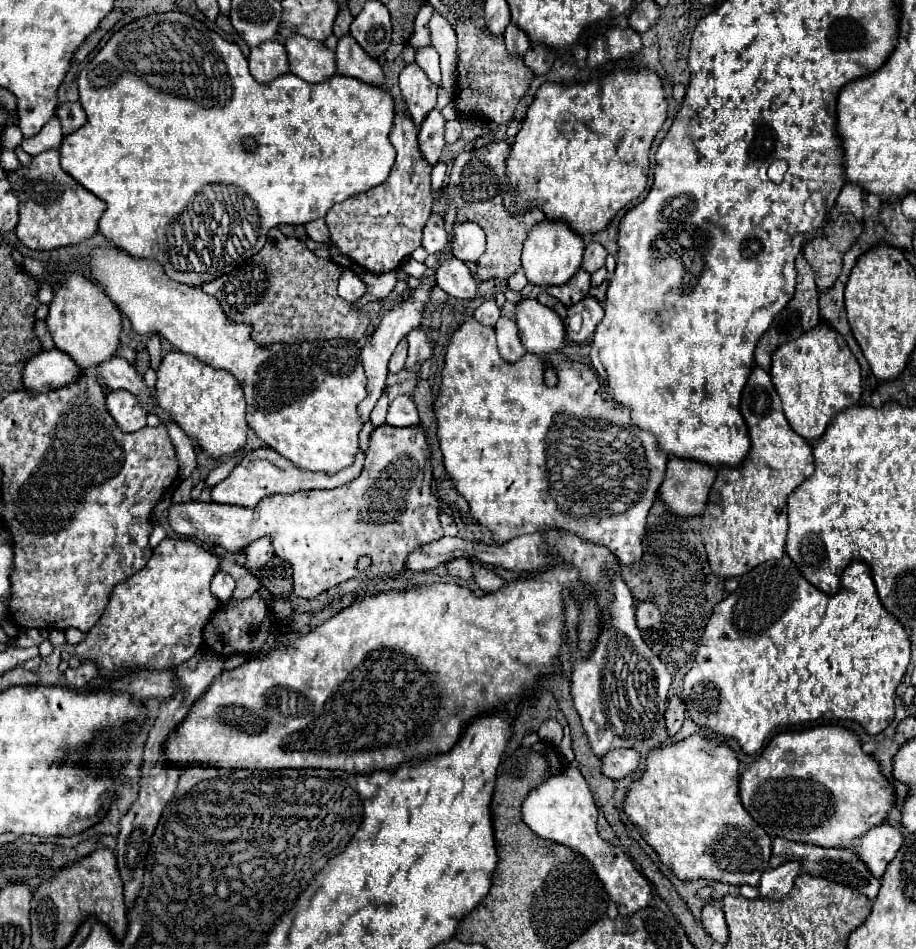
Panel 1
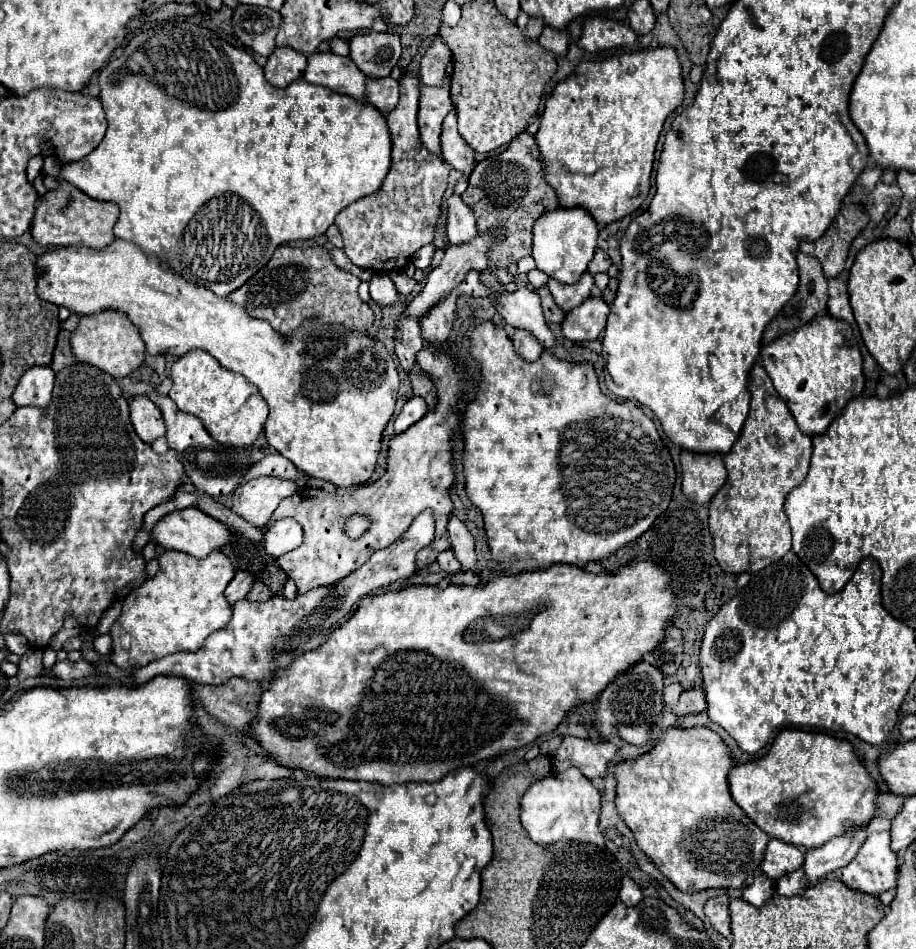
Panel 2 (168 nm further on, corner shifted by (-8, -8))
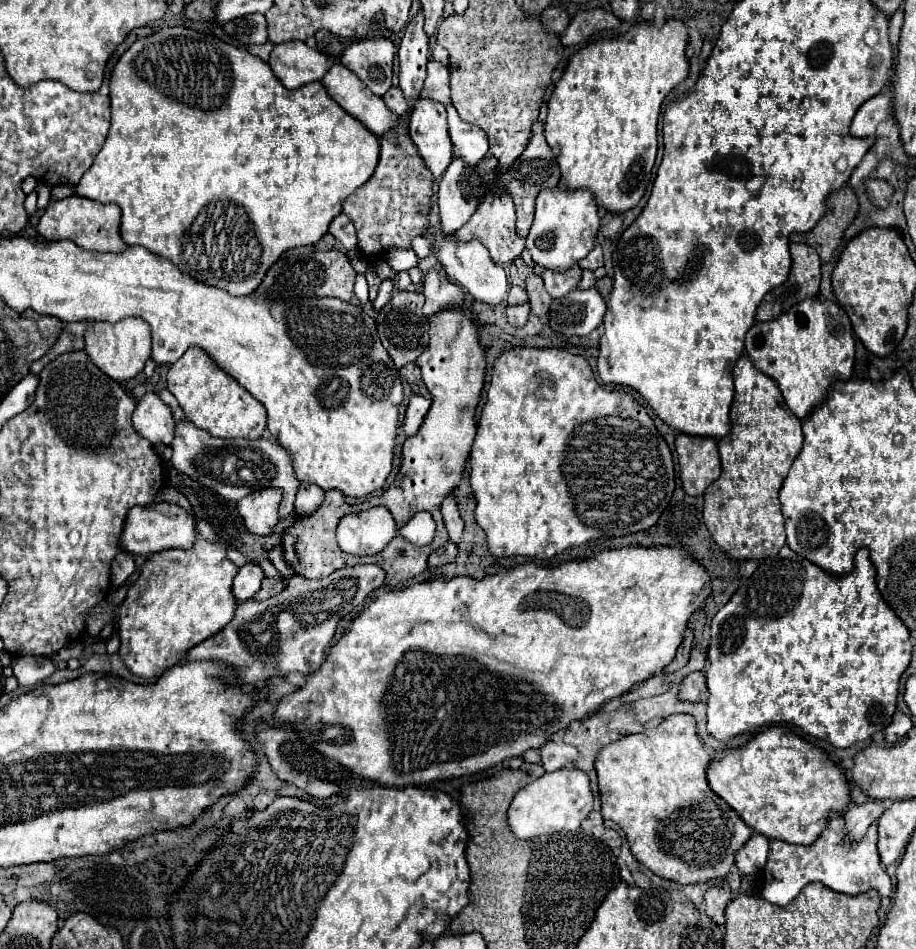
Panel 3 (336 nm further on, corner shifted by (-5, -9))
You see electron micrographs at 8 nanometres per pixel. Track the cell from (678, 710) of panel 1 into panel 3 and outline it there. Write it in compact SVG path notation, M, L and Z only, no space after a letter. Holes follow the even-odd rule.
M695 671L683 679L679 689L679 699L705 701L705 695L707 695L707 685L705 685L703 671Z

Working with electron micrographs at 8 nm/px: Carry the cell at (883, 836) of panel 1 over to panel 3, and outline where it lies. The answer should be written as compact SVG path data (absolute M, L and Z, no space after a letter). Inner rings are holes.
M839 813L833 815L827 823L827 833L817 839L811 845L789 845L783 841L771 841L769 845L769 859L767 865L755 875L755 889L757 893L775 905L789 905L799 891L813 883L821 881L825 887L837 893L857 895L865 893L869 889L877 889L881 897L891 895L891 879L885 873L885 867L881 867L879 853L877 853L877 827L869 827L867 835L859 839L859 843L849 843L845 847L845 817Z

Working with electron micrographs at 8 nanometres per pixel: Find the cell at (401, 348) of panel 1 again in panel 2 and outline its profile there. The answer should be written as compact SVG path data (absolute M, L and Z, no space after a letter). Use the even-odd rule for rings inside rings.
M400 316L400 320L396 322L394 344L396 344L396 356L398 356L398 360L400 360L400 366L402 366L406 372L410 372L412 366L416 364L416 354L418 354L418 352L422 350L422 346L424 346L418 320Z

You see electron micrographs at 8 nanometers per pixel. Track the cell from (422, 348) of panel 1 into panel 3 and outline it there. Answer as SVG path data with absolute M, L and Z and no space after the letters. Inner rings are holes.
M427 271L423 277L423 295L425 295L425 307L423 313L431 317L443 307L453 307L463 303L463 291L455 283L451 283L447 277L441 277L439 271Z

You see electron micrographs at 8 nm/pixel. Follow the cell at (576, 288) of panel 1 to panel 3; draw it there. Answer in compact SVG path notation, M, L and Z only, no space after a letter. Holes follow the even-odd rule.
M573 265L569 271L549 271L549 269L545 269L541 273L541 277L543 277L545 287L547 287L551 297L563 297L569 291L577 289L577 285L581 281L581 267Z

